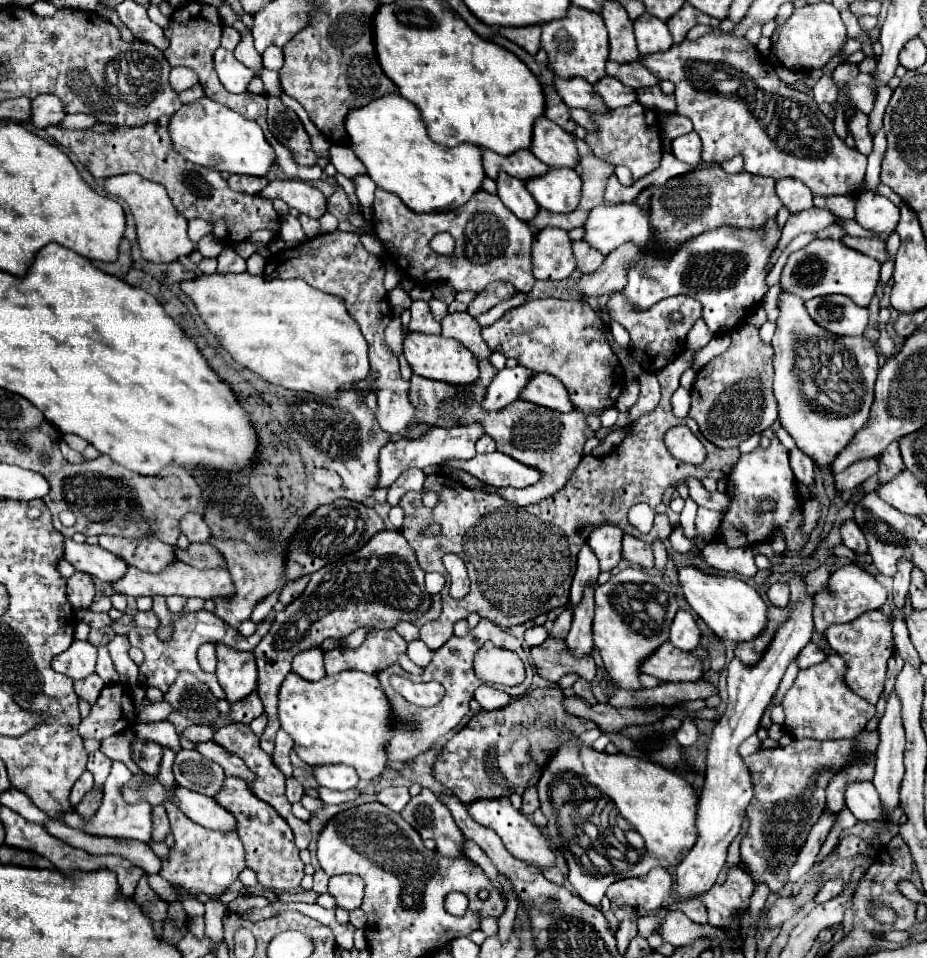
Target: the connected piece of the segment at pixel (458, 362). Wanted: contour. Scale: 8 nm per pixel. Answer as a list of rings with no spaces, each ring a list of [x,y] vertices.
[[[408,333],[404,337],[404,357],[416,375],[432,381],[444,381],[450,385],[472,385],[478,381],[478,363],[474,355],[456,339],[446,339],[442,335]]]

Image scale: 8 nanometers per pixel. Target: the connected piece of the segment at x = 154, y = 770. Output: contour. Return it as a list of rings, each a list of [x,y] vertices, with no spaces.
[[[136,739],[132,745],[132,757],[144,773],[158,775],[158,765],[162,761],[162,747],[158,743]]]

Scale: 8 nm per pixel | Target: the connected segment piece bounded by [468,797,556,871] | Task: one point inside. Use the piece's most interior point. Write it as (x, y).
(521, 837)

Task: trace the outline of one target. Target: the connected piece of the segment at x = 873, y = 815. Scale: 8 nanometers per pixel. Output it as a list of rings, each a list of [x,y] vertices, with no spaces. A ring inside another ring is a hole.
[[[854,783],[846,787],[846,807],[860,821],[880,821],[882,823],[882,805],[878,791],[872,783]]]

